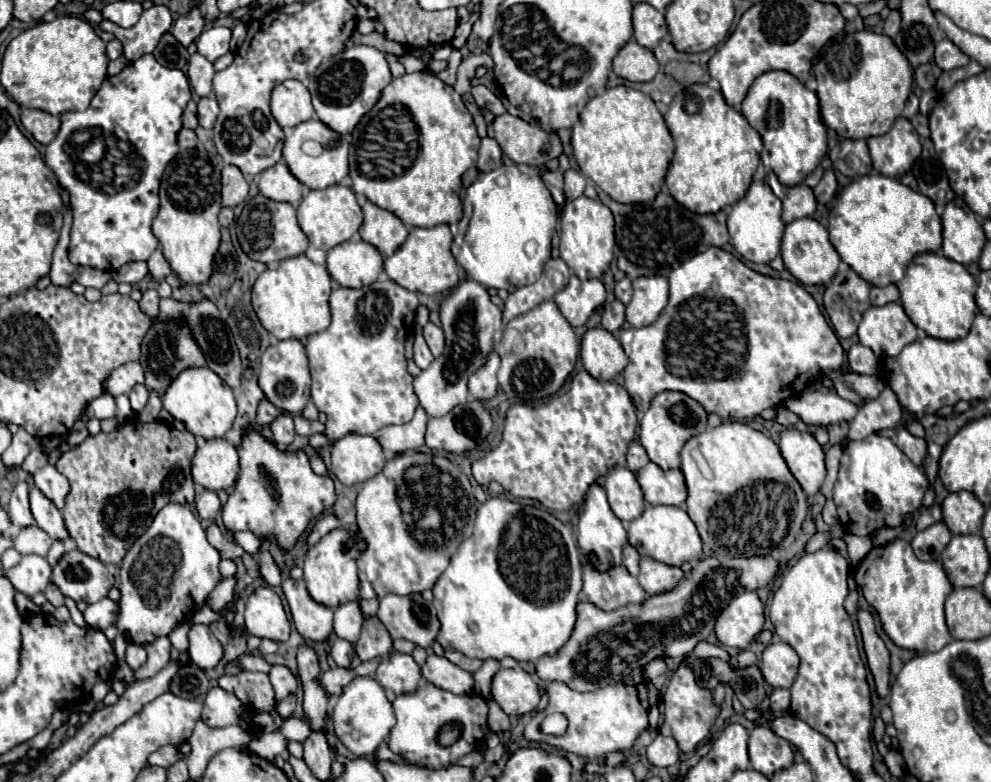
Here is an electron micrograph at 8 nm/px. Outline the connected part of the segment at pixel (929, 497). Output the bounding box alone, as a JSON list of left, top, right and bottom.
[922,415,966,507]

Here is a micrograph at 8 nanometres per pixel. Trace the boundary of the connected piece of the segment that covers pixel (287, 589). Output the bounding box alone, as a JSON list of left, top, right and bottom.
[282,579,334,641]

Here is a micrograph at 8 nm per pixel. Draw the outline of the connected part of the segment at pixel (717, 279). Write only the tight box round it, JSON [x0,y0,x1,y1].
[618,247,844,421]

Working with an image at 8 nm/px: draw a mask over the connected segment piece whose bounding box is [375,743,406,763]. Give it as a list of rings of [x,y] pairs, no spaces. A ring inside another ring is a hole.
[[[383,743],[375,752],[376,760],[391,760],[396,763],[406,763],[400,755],[396,755],[390,751],[387,744]]]

